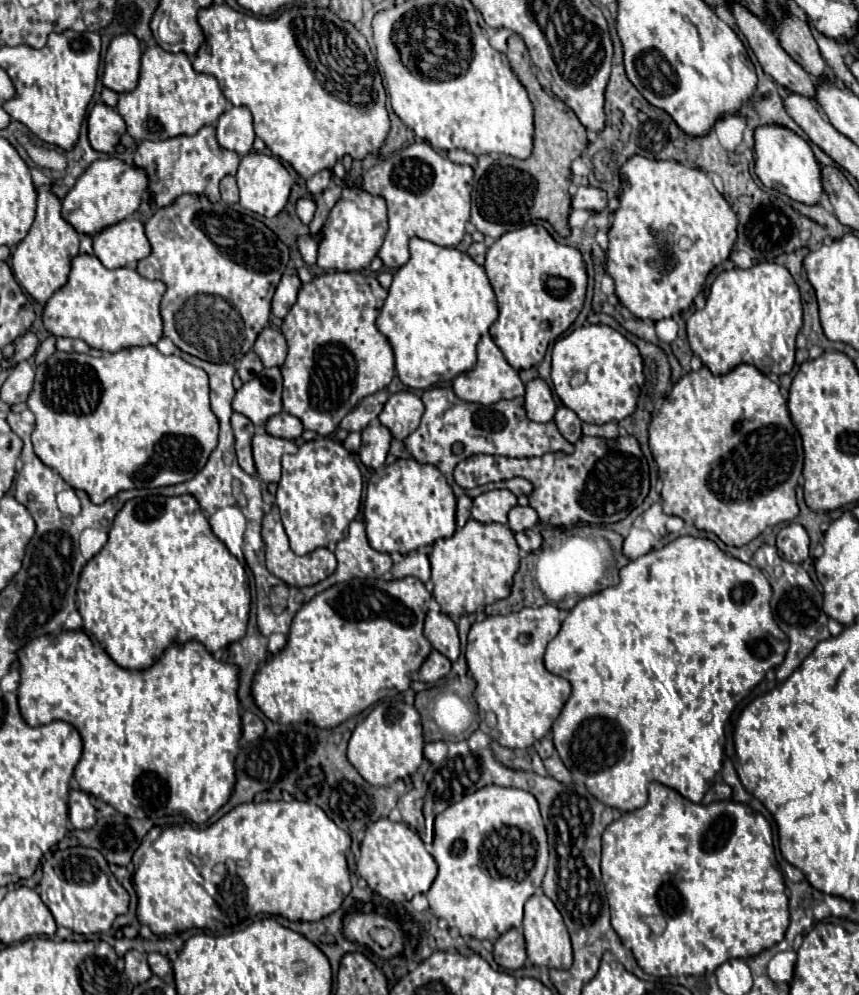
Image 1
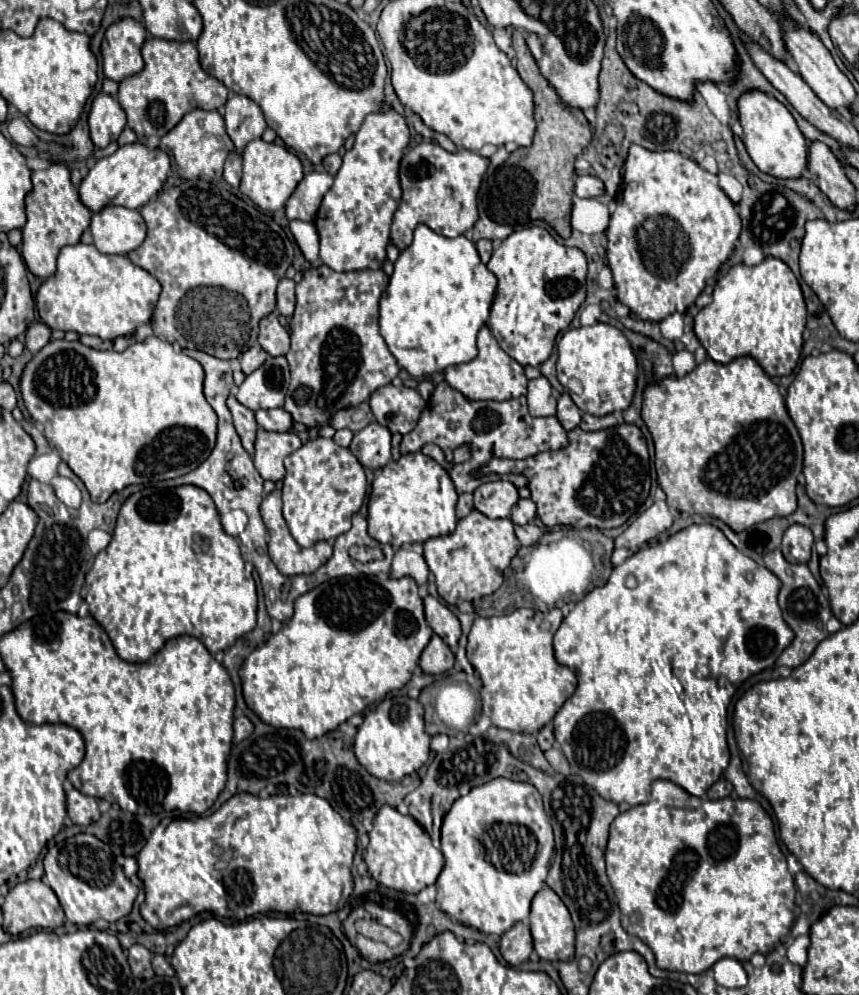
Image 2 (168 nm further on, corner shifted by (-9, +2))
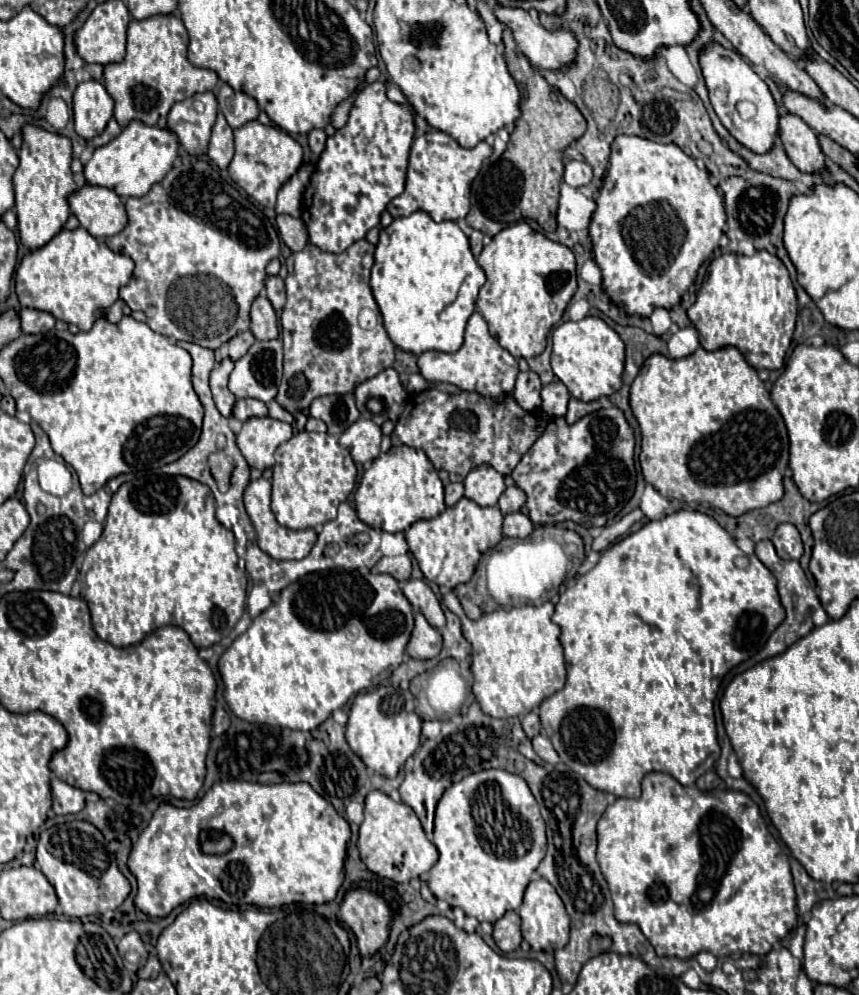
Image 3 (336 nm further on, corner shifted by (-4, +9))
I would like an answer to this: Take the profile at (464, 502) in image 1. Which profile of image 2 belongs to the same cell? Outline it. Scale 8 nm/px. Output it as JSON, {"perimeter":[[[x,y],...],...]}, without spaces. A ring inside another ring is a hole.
{"perimeter":[[[460,494],[458,504],[456,504],[456,516],[458,516],[458,518],[464,518],[464,516],[470,514],[472,508],[474,508],[474,504],[472,504],[472,494]]]}

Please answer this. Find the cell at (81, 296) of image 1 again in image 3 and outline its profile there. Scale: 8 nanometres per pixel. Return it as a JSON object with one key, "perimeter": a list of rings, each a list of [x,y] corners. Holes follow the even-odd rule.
{"perimeter":[[[63,229],[45,247],[23,257],[15,273],[15,293],[23,307],[51,313],[55,319],[75,323],[81,331],[91,331],[101,311],[117,299],[119,289],[131,281],[135,263],[111,251],[103,239],[91,237],[85,229]]]}

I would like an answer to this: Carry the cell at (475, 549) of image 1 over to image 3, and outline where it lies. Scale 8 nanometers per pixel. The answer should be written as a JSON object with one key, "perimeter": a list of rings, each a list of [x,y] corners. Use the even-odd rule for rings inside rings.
{"perimeter":[[[463,497],[455,507],[447,507],[441,515],[413,523],[405,531],[405,539],[425,579],[439,587],[455,589],[473,579],[481,555],[503,539],[503,513],[499,507],[479,507],[475,501]]]}

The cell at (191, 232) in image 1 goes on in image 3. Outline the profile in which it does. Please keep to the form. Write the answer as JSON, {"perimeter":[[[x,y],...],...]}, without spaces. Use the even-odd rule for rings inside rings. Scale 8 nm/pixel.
{"perimeter":[[[199,159],[191,165],[173,167],[163,181],[151,187],[147,195],[129,197],[125,201],[125,209],[129,225],[119,235],[105,239],[105,243],[109,249],[135,261],[133,277],[119,293],[131,311],[143,311],[147,325],[155,333],[207,349],[219,349],[235,335],[249,329],[251,303],[265,289],[265,267],[271,259],[279,257],[281,239],[277,229],[245,191],[227,183],[219,175],[219,169],[209,161]]]}

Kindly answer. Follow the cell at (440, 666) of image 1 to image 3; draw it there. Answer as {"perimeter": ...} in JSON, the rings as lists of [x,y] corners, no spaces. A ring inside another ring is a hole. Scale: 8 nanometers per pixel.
{"perimeter":[[[415,615],[415,629],[413,629],[413,635],[409,639],[409,645],[407,645],[407,653],[413,657],[413,659],[433,659],[439,655],[443,647],[443,639],[439,635],[439,631],[435,627],[431,627],[427,623],[427,619],[423,619],[423,615]]]}

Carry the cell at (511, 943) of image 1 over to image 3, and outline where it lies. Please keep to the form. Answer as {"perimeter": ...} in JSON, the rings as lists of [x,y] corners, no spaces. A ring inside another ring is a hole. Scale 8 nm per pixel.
{"perimeter":[[[507,911],[507,915],[503,915],[495,923],[493,939],[503,953],[511,953],[511,951],[519,949],[519,945],[523,941],[523,937],[521,937],[521,917],[515,911]]]}

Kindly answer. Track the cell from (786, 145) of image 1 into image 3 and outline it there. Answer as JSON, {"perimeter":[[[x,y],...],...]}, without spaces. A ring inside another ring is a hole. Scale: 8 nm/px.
{"perimeter":[[[711,43],[703,51],[701,59],[701,71],[709,89],[709,99],[715,107],[715,113],[719,115],[725,129],[747,149],[755,153],[769,153],[779,139],[779,107],[767,87],[767,83],[751,69],[749,63],[745,63],[737,51],[725,49],[721,43]],[[739,103],[751,103],[755,107],[755,115],[749,119],[743,119],[739,113]]]}

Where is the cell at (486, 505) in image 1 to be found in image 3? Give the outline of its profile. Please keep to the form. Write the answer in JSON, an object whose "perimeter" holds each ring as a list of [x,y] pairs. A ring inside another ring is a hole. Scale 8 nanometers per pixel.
{"perimeter":[[[477,467],[465,479],[465,497],[481,507],[497,505],[503,491],[503,475],[499,475],[493,467]]]}

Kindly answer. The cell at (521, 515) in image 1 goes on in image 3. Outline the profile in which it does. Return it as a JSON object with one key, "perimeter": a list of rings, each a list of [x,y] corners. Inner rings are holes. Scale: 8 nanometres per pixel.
{"perimeter":[[[507,487],[499,499],[499,509],[503,511],[503,515],[515,513],[515,511],[523,509],[525,501],[527,501],[527,497],[523,495],[523,491],[519,487]]]}

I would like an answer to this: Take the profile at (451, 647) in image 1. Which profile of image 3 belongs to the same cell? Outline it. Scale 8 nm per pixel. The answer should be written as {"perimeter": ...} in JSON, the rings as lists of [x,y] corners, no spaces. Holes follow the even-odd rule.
{"perimeter":[[[411,579],[405,587],[403,587],[405,597],[409,599],[409,603],[413,605],[413,611],[423,613],[425,619],[435,627],[435,629],[443,629],[445,627],[445,613],[441,609],[441,601],[437,599],[437,595],[433,593],[433,589],[425,583],[425,581],[415,581]]]}

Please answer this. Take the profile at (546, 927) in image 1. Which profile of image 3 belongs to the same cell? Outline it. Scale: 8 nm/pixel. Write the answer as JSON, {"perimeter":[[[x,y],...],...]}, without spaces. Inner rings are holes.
{"perimeter":[[[535,877],[529,883],[529,887],[525,891],[523,905],[519,909],[519,915],[521,915],[521,921],[523,921],[521,923],[523,939],[535,951],[551,951],[551,949],[555,951],[555,949],[563,949],[569,943],[569,915],[565,911],[561,897],[557,895],[557,891],[543,877]]]}

